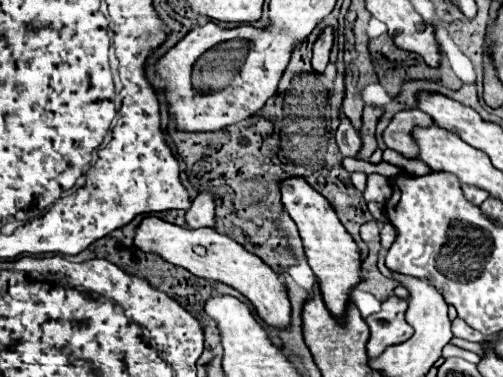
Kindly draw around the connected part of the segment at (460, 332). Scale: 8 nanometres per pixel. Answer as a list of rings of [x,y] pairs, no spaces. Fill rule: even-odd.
[[[456,318],[456,320],[452,322],[452,334],[454,334],[456,338],[464,338],[464,340],[470,340],[470,342],[482,342],[482,340],[484,340],[484,336],[480,336],[480,332],[470,330],[464,322],[460,322],[460,318]]]

